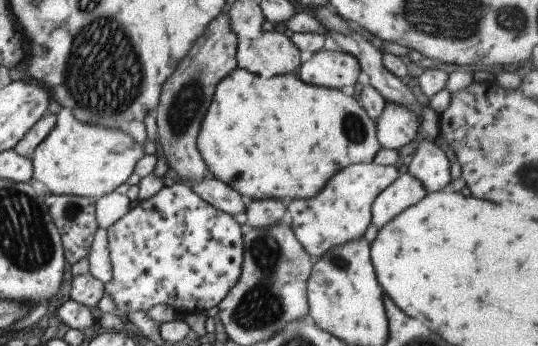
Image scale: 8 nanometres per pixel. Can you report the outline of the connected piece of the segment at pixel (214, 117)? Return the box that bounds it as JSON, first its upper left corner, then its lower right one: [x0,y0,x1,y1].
[196,60,381,202]

